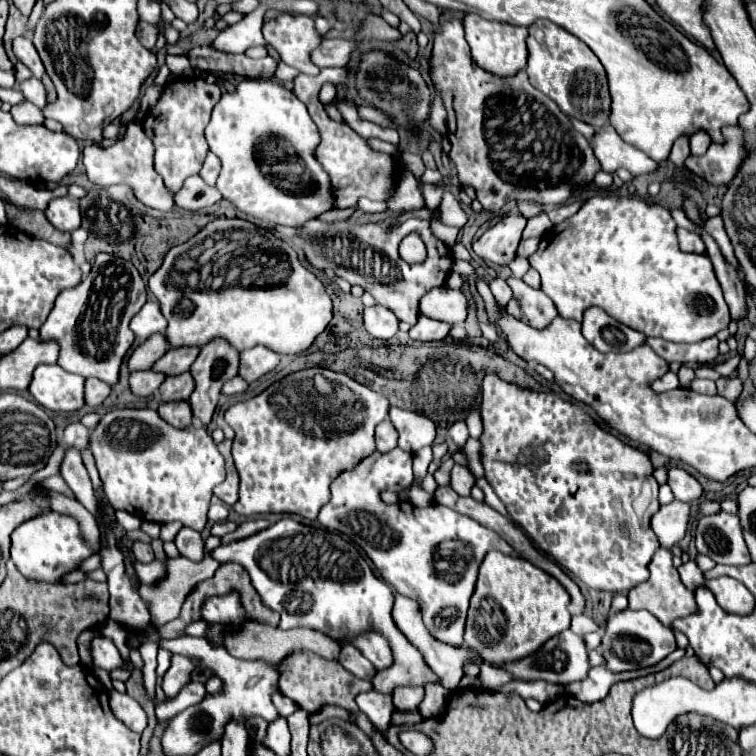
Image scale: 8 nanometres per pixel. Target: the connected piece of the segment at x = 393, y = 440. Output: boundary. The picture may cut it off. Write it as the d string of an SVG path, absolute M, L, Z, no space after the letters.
M383 421L381 427L377 427L375 439L377 439L377 451L379 453L387 453L387 451L397 447L397 431L389 421Z

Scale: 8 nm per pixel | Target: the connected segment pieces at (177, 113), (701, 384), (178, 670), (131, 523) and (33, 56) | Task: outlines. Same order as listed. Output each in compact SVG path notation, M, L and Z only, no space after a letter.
M179 77L163 87L159 101L147 111L143 131L155 145L155 169L165 179L165 185L175 193L183 181L201 171L201 163L209 153L203 129L209 123L211 107L221 99L217 83L207 83L199 77Z
M695 378L692 381L690 388L698 393L705 393L705 395L713 395L713 393L717 393L715 383L713 383L713 381L707 381L707 379Z
M173 655L171 667L169 667L169 671L163 675L163 683L161 683L161 687L163 687L163 691L165 691L165 697L169 697L169 699L177 697L177 693L191 681L193 667L195 667L195 663L193 663L189 657Z
M123 510L115 511L117 522L124 527L126 531L138 530L141 526L141 519L127 513Z
M17 37L17 39L13 39L13 53L17 55L17 59L19 59L21 63L25 63L25 65L31 69L33 77L41 79L41 77L45 75L43 63L41 63L41 59L39 59L39 55L37 55L33 43L31 43L27 37Z

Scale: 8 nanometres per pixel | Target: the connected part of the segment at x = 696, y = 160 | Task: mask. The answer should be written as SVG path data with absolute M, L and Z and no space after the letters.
M725 127L725 145L711 143L703 157L687 157L685 167L695 175L715 185L727 185L737 173L743 159L743 131L741 127Z

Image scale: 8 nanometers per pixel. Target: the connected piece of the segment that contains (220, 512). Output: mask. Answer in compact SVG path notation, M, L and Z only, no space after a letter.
M222 503L211 504L207 514L208 519L212 520L213 522L225 520L227 519L228 515L229 515L229 510Z

